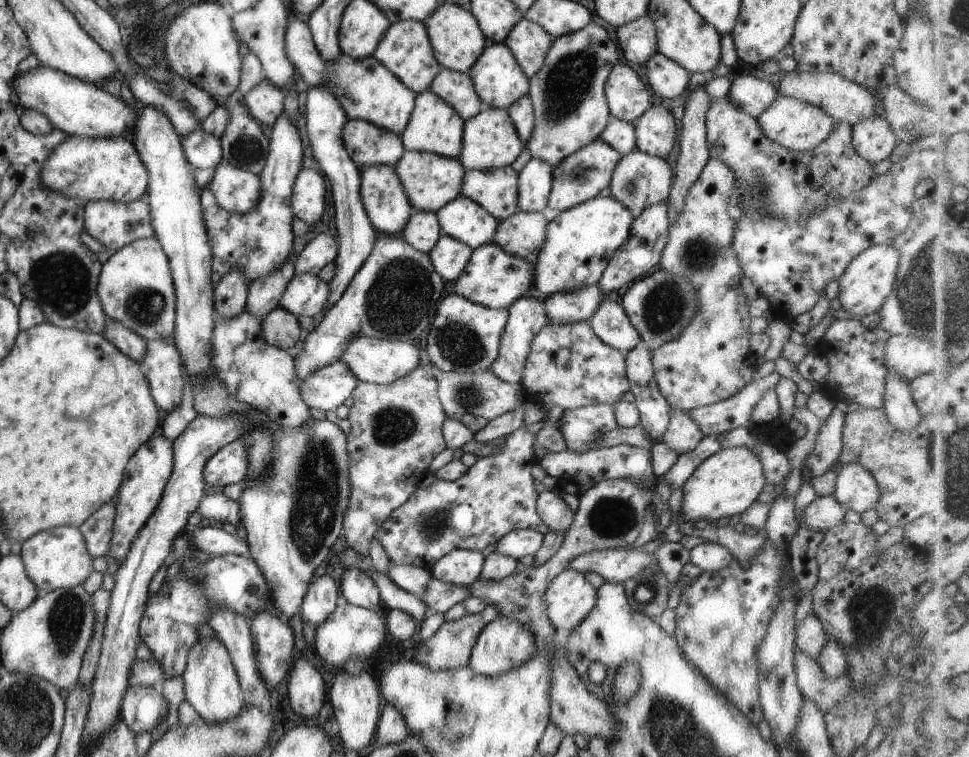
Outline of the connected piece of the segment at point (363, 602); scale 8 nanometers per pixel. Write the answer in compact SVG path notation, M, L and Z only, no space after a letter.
M355 567L343 570L339 580L341 601L364 609L380 604L377 585L368 577L365 571Z

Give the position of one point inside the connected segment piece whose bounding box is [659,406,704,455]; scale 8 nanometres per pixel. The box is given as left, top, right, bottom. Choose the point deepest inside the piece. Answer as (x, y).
(681, 434)

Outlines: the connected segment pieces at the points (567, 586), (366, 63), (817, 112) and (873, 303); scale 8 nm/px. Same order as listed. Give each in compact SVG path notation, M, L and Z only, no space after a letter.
M563 569L543 593L549 622L562 634L572 631L595 606L596 589L573 569Z
M288 17L284 34L284 51L294 69L308 87L323 87L338 100L347 118L363 119L379 128L400 135L409 120L416 94L371 54L354 59L339 53L336 59L324 61L313 44L309 27L297 17Z
M777 95L776 99L760 115L757 115L755 120L761 132L769 140L779 143L785 148L801 152L809 150L817 146L817 143L825 140L825 137L828 137L830 128L833 128L833 123L835 123L819 107L783 95Z
M890 242L868 246L852 258L838 278L839 291L836 299L843 312L849 312L857 320L866 314L876 312L891 292L897 265L898 252Z

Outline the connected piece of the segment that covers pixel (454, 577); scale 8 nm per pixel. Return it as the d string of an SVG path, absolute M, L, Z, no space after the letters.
M453 549L436 560L429 571L434 579L463 589L478 578L483 561L479 551Z

